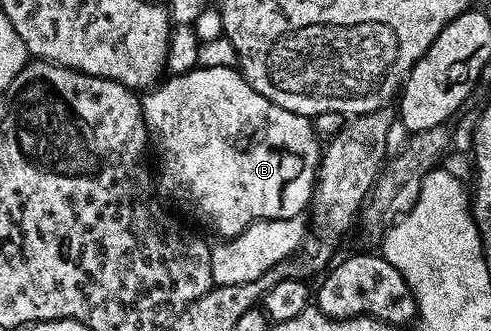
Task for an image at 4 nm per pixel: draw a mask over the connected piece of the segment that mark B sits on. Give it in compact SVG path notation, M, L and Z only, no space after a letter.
M206 67L191 69L189 73L177 73L161 80L155 87L149 88L143 94L144 125L148 128L151 144L154 146L154 157L160 160L158 169L158 189L161 194L173 197L176 201L189 201L206 220L212 224L221 238L236 237L242 230L254 221L277 221L299 217L309 208L312 200L312 190L316 187L316 174L320 168L320 154L322 152L321 138L316 135L315 124L309 118L298 115L294 111L286 111L278 107L270 99L266 99L244 78L244 74L235 68Z

